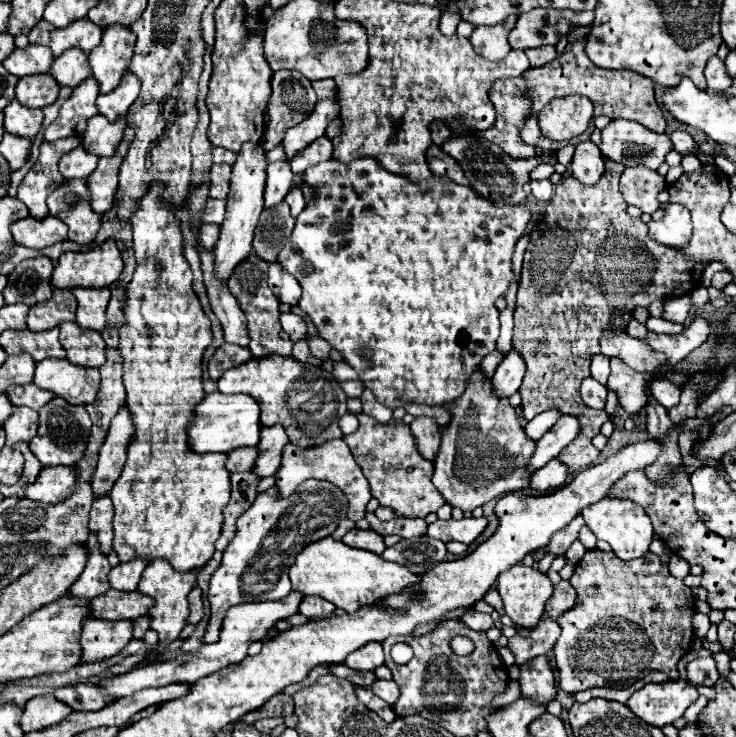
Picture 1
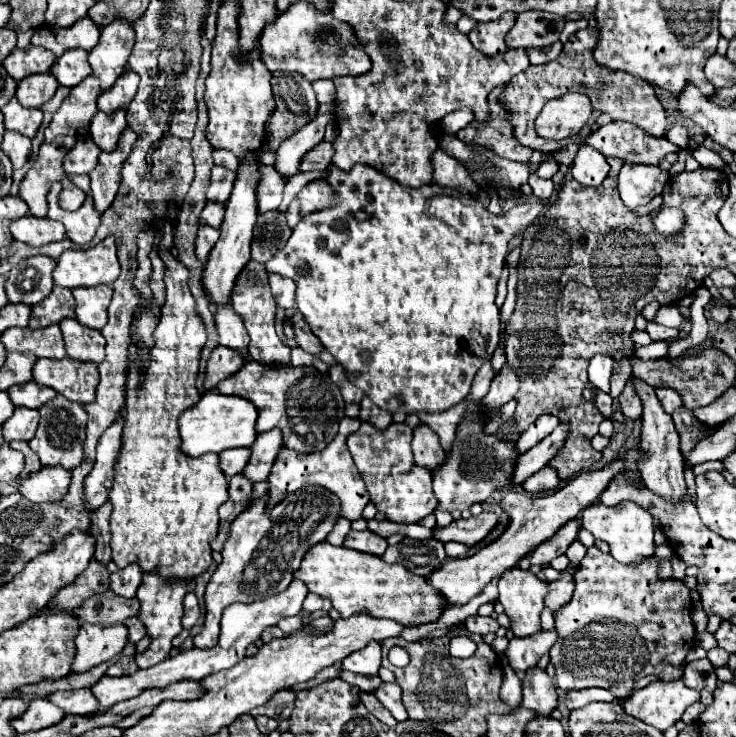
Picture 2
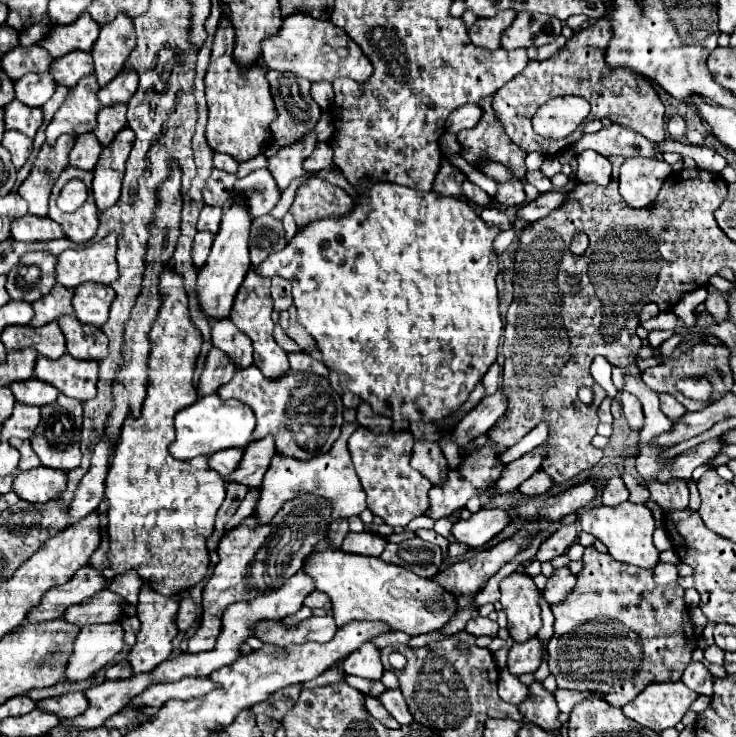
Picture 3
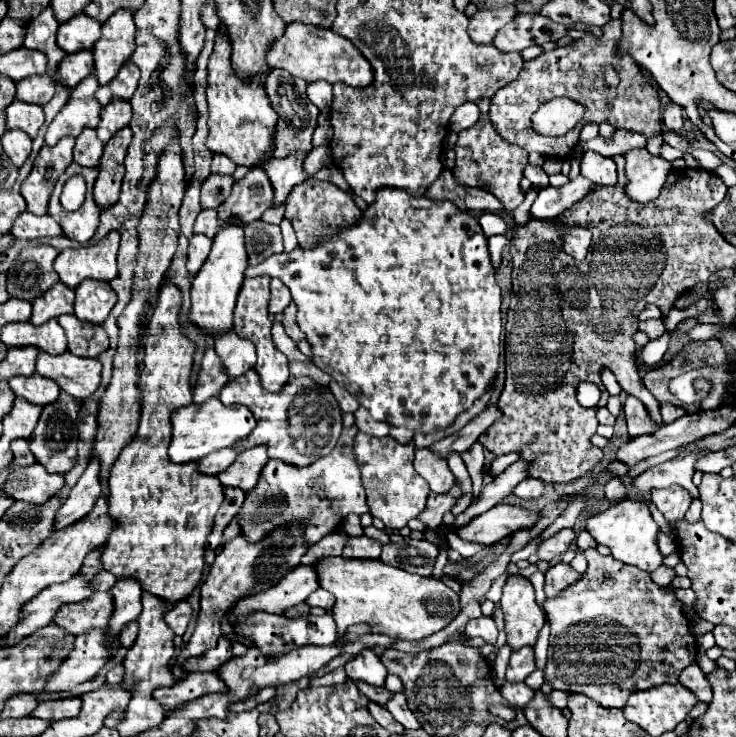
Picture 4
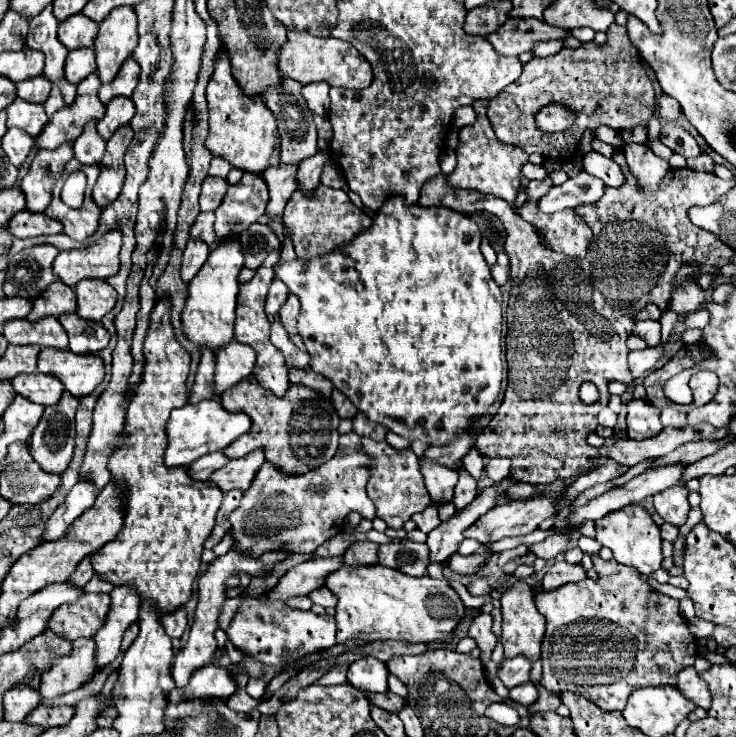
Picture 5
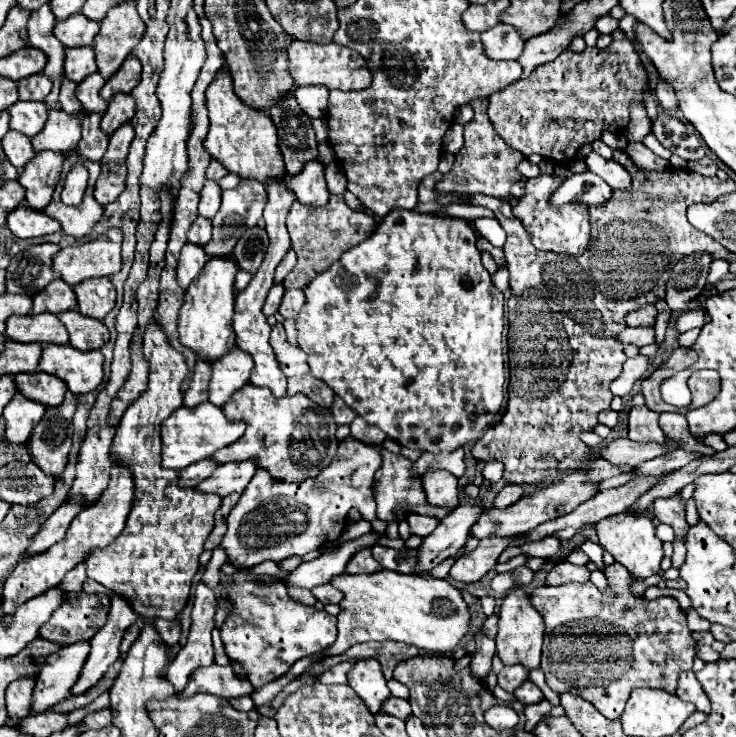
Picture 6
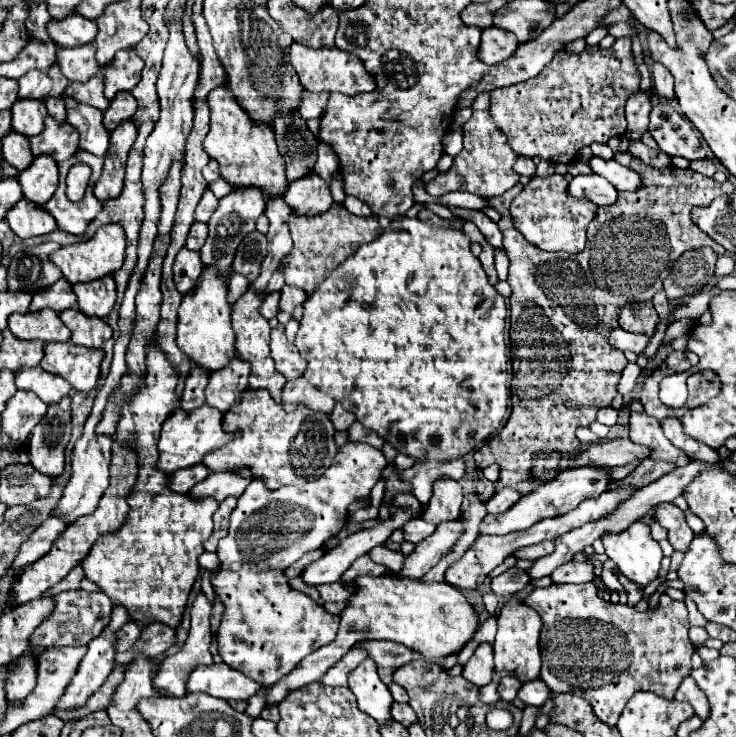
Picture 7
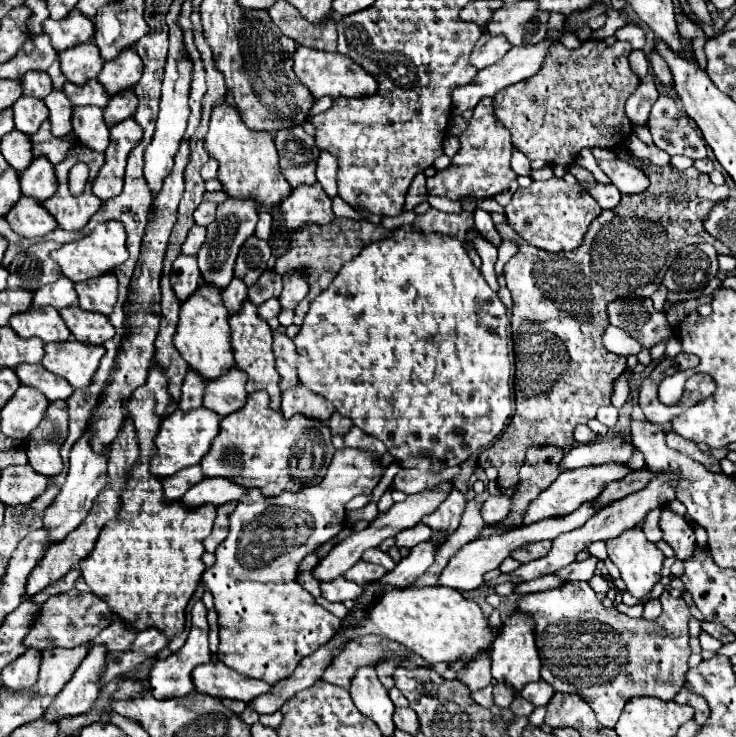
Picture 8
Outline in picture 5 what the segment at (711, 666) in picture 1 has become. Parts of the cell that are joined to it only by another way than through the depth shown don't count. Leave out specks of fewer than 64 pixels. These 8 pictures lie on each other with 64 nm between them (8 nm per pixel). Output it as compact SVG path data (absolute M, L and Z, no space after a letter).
M690 666L690 668L684 668L680 674L678 674L678 688L680 692L684 692L684 696L688 700L692 700L696 706L708 710L710 708L710 692L708 688L704 686L704 680L698 676L698 672Z

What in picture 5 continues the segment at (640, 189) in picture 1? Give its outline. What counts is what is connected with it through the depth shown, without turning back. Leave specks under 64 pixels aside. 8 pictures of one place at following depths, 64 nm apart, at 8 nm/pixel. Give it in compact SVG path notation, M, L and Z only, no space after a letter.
M628 144L624 146L624 154L632 174L636 176L638 184L646 194L658 190L658 182L668 172L670 164L658 158L646 144Z

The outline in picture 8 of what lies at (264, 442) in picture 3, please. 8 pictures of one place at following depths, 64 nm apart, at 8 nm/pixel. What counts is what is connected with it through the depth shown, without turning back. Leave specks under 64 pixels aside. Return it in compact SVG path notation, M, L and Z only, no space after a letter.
M204 478L202 482L198 482L196 486L192 486L184 496L182 496L182 504L192 510L192 508L200 508L204 504L212 504L212 506L222 506L228 502L238 502L240 496L244 494L244 488L240 488L238 484L230 482L230 480L220 480L220 478Z

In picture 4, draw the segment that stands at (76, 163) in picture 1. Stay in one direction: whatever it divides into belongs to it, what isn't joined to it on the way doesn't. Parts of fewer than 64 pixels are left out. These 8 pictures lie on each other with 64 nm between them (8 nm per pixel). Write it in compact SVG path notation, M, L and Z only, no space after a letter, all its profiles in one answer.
M86 128L78 138L76 138L76 146L74 146L74 160L80 166L98 166L100 156L102 156L104 144L102 140L96 136L96 132L92 128Z

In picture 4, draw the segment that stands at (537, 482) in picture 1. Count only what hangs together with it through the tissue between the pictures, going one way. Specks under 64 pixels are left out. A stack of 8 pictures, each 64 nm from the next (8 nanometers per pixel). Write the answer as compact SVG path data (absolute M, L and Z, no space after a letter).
M526 478L522 480L514 490L512 494L522 498L522 500L534 500L534 498L540 498L544 492L544 482L542 480L536 480L536 478Z

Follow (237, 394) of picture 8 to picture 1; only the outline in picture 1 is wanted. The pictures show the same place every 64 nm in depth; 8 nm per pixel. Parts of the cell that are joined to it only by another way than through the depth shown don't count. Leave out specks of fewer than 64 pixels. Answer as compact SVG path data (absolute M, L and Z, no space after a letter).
M202 250L200 260L202 260L202 270L204 270L204 284L210 296L210 306L222 324L224 340L230 344L248 346L250 340L246 332L244 312L238 308L238 302L234 300L230 290L212 274L212 252Z

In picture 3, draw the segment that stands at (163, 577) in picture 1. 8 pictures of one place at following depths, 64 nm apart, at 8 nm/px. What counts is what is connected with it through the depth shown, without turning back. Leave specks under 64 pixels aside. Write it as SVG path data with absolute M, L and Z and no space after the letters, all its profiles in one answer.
M142 586L140 590L140 602L138 602L138 620L140 620L140 632L138 632L138 640L132 646L130 654L128 654L128 662L132 666L132 674L144 674L144 672L152 672L160 662L168 660L172 654L172 640L178 634L176 630L176 612L178 612L178 596L160 596L158 592L154 592L150 586Z

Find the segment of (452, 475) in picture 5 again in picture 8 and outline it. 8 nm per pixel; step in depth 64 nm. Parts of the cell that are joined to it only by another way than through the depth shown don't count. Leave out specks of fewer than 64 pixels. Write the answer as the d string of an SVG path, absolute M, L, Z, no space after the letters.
M454 488L448 498L442 502L442 506L434 512L434 514L428 514L424 516L422 524L426 524L430 530L432 530L432 536L430 540L434 544L442 544L448 540L450 534L456 532L456 528L460 526L460 518L462 518L462 512L466 508L466 500L464 500L464 494Z

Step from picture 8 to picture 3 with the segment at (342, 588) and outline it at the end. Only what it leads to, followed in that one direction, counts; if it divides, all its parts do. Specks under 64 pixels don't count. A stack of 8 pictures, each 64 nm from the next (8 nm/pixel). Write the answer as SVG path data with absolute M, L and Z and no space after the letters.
M314 590L306 600L304 600L304 606L308 606L308 608L330 608L330 600L328 600L328 596L324 596L324 592L318 592L318 590Z

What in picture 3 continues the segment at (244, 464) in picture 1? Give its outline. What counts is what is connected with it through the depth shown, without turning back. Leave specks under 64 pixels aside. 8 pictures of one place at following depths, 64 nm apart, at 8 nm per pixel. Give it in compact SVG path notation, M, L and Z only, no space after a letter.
M228 448L224 452L216 452L216 456L210 456L208 466L212 470L216 470L218 474L226 476L226 474L230 474L238 466L238 462L242 460L242 454L244 452L240 448Z

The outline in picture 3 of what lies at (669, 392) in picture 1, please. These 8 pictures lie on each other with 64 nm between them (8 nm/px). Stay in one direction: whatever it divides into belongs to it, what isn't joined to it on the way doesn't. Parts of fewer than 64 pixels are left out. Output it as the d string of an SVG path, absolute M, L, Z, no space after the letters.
M660 394L660 410L662 410L672 422L676 422L680 416L686 414L686 408L684 408L674 396L670 396L670 394Z

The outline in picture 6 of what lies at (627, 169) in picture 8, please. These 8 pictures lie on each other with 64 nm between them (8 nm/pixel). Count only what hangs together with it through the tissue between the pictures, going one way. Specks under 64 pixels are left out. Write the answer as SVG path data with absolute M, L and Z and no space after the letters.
M590 152L586 158L586 164L588 164L590 172L604 178L616 190L624 190L624 188L632 186L632 176L614 160L604 160L600 154Z

